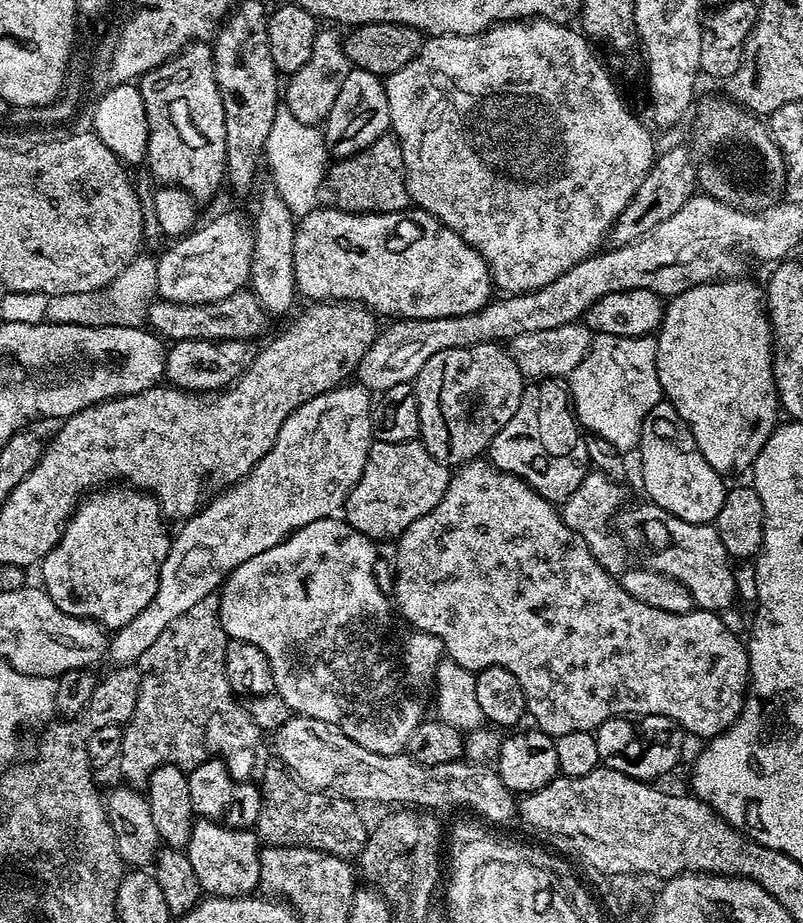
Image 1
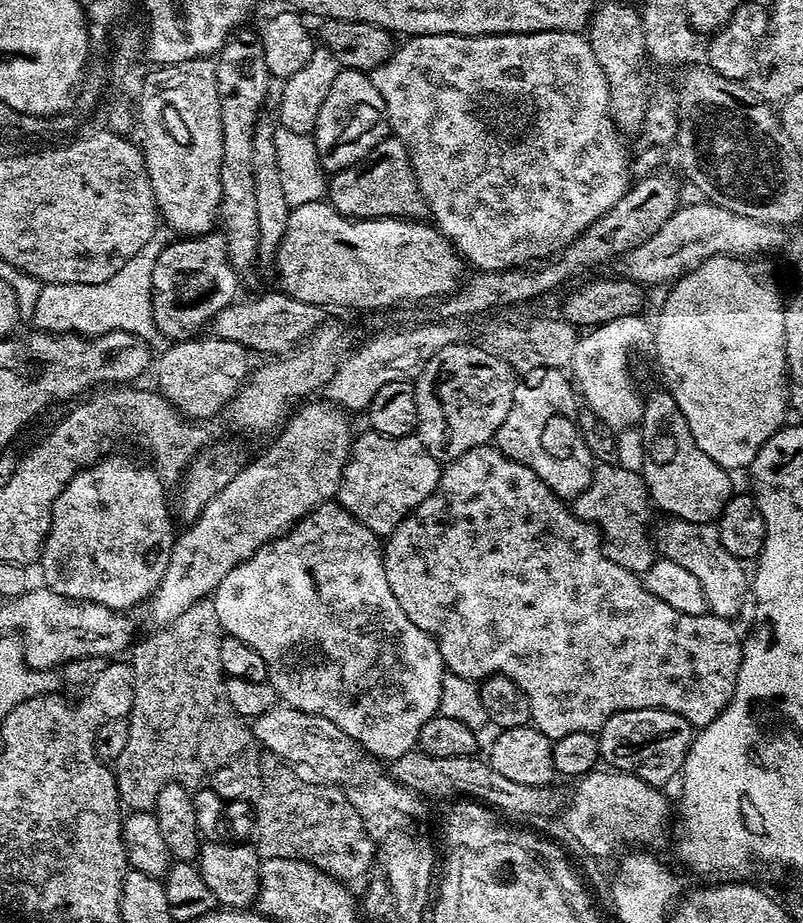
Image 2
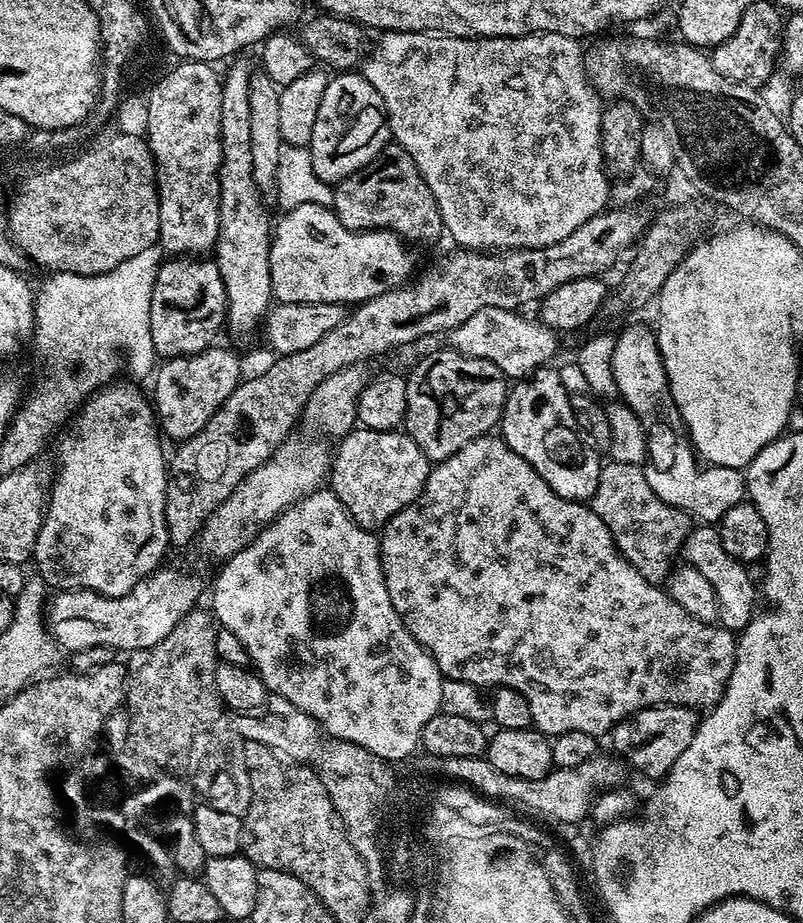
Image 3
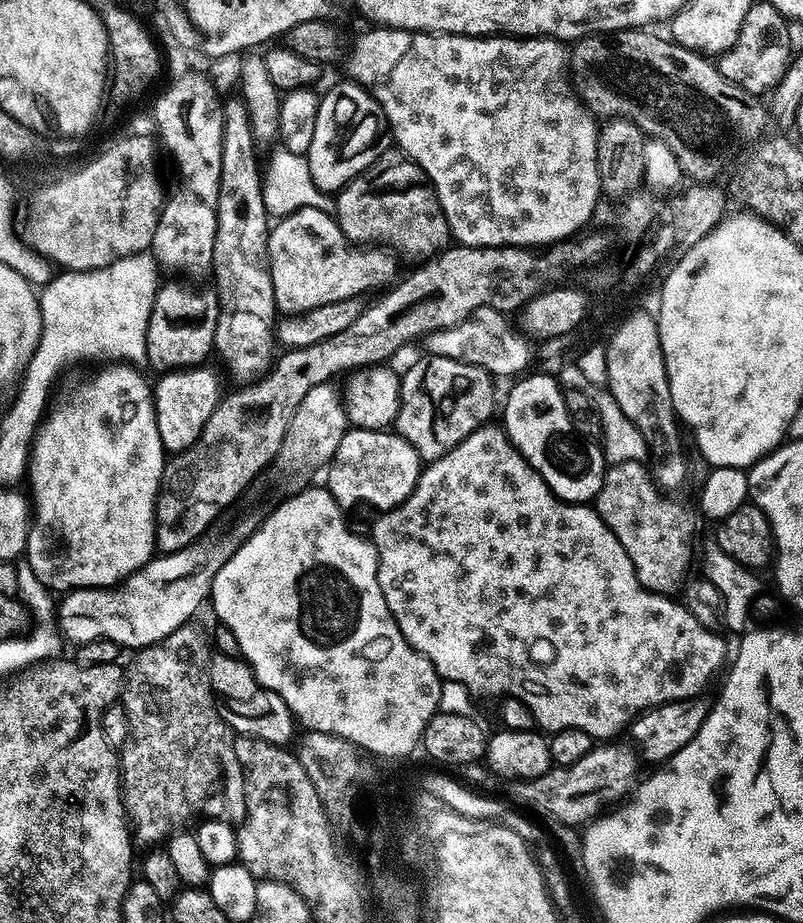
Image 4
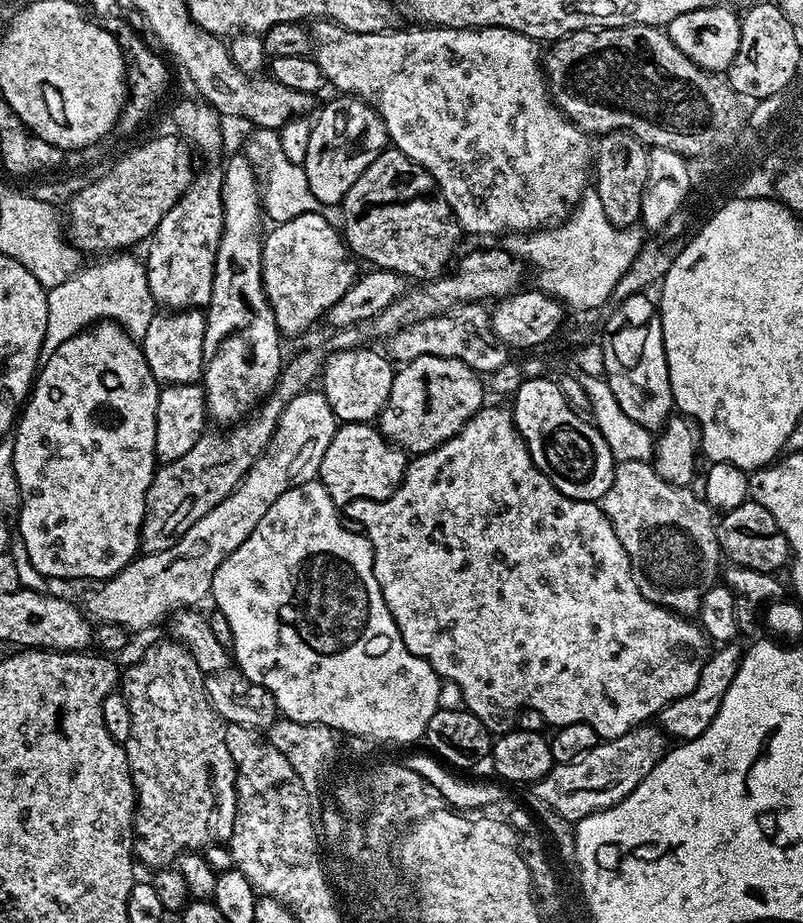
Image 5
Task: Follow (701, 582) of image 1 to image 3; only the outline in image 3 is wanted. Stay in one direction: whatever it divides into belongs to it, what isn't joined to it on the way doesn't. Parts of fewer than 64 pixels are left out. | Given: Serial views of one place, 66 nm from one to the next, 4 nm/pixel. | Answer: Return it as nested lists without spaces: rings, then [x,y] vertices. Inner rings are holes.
[[[705,524],[691,529],[682,554],[685,561],[694,565],[696,570],[701,571],[709,579],[710,586],[714,587],[714,592],[718,595],[721,627],[727,628],[731,632],[743,631],[754,614],[754,600],[756,596],[758,598],[758,588],[757,585],[755,588],[752,578],[748,574],[747,565],[726,553],[726,548],[721,544],[719,529]]]

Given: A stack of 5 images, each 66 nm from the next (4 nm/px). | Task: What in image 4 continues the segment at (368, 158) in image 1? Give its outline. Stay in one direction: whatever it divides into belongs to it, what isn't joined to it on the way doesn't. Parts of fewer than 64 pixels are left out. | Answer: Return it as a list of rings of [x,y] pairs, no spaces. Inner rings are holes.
[[[385,150],[380,153],[380,157],[363,174],[355,176],[344,188],[340,189],[335,197],[335,222],[342,230],[344,237],[356,246],[380,245],[393,253],[401,252],[404,256],[420,256],[429,240],[434,246],[433,249],[443,250],[450,244],[450,233],[446,218],[442,215],[433,193],[427,187],[424,187],[425,189],[412,188],[415,184],[421,183],[423,185],[425,180],[423,170],[410,157],[405,156],[399,150]],[[407,220],[412,220],[412,228],[407,228],[404,225]]]

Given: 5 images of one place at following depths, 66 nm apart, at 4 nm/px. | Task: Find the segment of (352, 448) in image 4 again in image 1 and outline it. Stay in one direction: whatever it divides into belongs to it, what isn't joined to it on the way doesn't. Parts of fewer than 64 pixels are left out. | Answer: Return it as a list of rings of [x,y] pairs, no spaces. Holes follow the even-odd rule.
[[[376,440],[368,451],[362,478],[358,478],[344,503],[343,519],[374,542],[395,541],[410,522],[418,522],[422,514],[430,514],[430,510],[438,506],[442,494],[446,494],[449,479],[449,469],[437,462],[420,440],[397,444]]]

